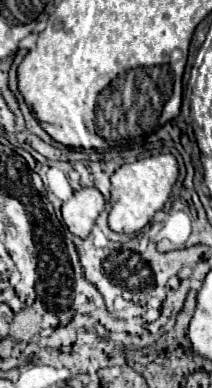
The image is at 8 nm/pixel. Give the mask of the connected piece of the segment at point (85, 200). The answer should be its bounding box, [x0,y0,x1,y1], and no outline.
[62,188,106,238]

